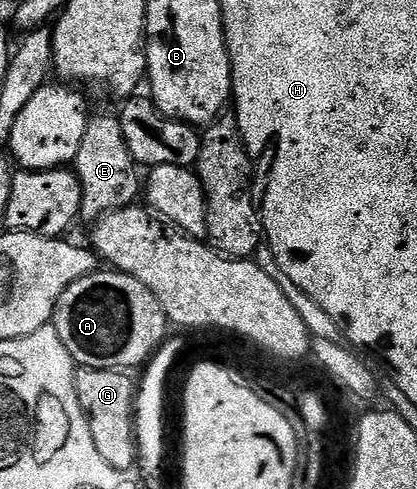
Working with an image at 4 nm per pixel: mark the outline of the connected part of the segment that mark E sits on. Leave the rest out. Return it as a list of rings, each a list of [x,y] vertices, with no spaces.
[[[93,113],[86,124],[86,132],[82,135],[82,144],[78,147],[78,156],[74,163],[76,174],[84,189],[80,218],[95,224],[98,219],[105,218],[110,212],[133,205],[142,194],[141,167],[130,156],[130,148],[126,148],[126,140],[122,134],[122,124],[115,113]]]

